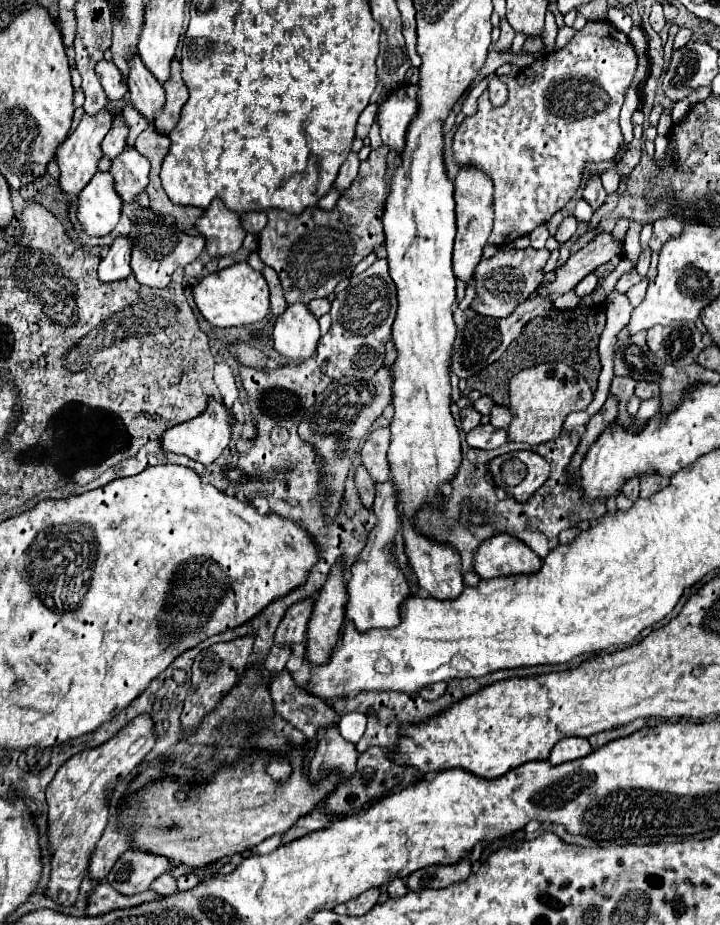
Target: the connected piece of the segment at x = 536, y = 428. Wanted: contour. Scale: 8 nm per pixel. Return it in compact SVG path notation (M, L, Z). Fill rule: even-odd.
M543 363L523 369L511 379L509 387L509 409L513 413L513 421L507 435L511 441L529 443L533 447L559 437L565 417L571 411L587 409L587 405L593 401L593 391L589 389L587 381L565 363Z

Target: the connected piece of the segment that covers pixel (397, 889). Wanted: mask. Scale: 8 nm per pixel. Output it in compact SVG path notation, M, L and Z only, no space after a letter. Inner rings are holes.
M397 877L395 881L391 881L389 887L387 887L389 897L403 897L407 891L409 891L409 887L407 887L405 879L401 879L401 877Z

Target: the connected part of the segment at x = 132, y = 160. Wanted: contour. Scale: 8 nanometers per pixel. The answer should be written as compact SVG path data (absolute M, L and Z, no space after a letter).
M125 149L125 153L113 161L109 173L115 179L115 191L121 201L135 203L149 183L149 161L135 149Z

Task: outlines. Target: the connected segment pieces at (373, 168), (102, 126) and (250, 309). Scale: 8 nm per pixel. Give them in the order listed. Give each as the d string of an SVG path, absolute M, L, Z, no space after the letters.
M381 145L361 163L359 175L339 199L339 211L337 207L331 211L309 207L293 215L281 209L267 209L269 221L259 235L259 257L277 271L289 303L307 305L313 299L331 295L333 289L353 273L361 259L385 243L381 219L387 201L387 153L387 145Z
M101 109L99 113L95 115L89 115L85 113L79 127L59 145L57 153L55 153L55 159L59 163L59 169L61 169L61 175L59 175L59 185L65 193L69 195L79 195L81 189L91 181L91 177L97 173L97 163L99 159L103 157L101 155L101 141L105 139L105 135L109 133L113 125L113 117L107 109Z
M247 261L235 263L211 275L205 275L193 287L193 299L201 315L215 327L239 327L239 325L259 323L267 317L269 307L271 307L269 305L269 285L265 277L259 271L251 269Z

